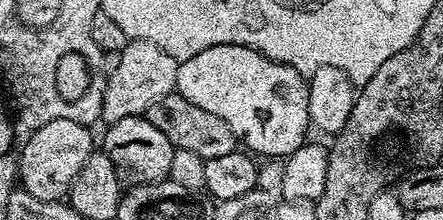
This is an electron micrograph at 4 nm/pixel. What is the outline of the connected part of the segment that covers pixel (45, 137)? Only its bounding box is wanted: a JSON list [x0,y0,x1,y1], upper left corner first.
[18,119,94,202]

